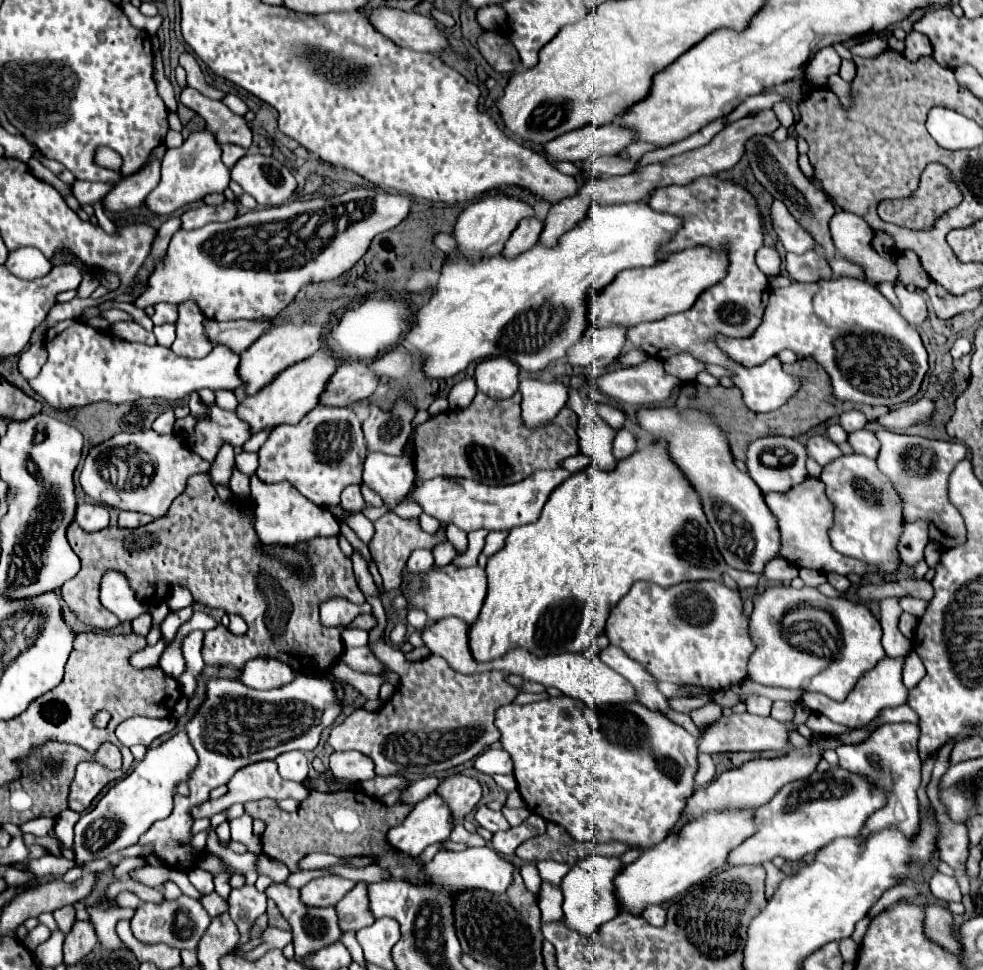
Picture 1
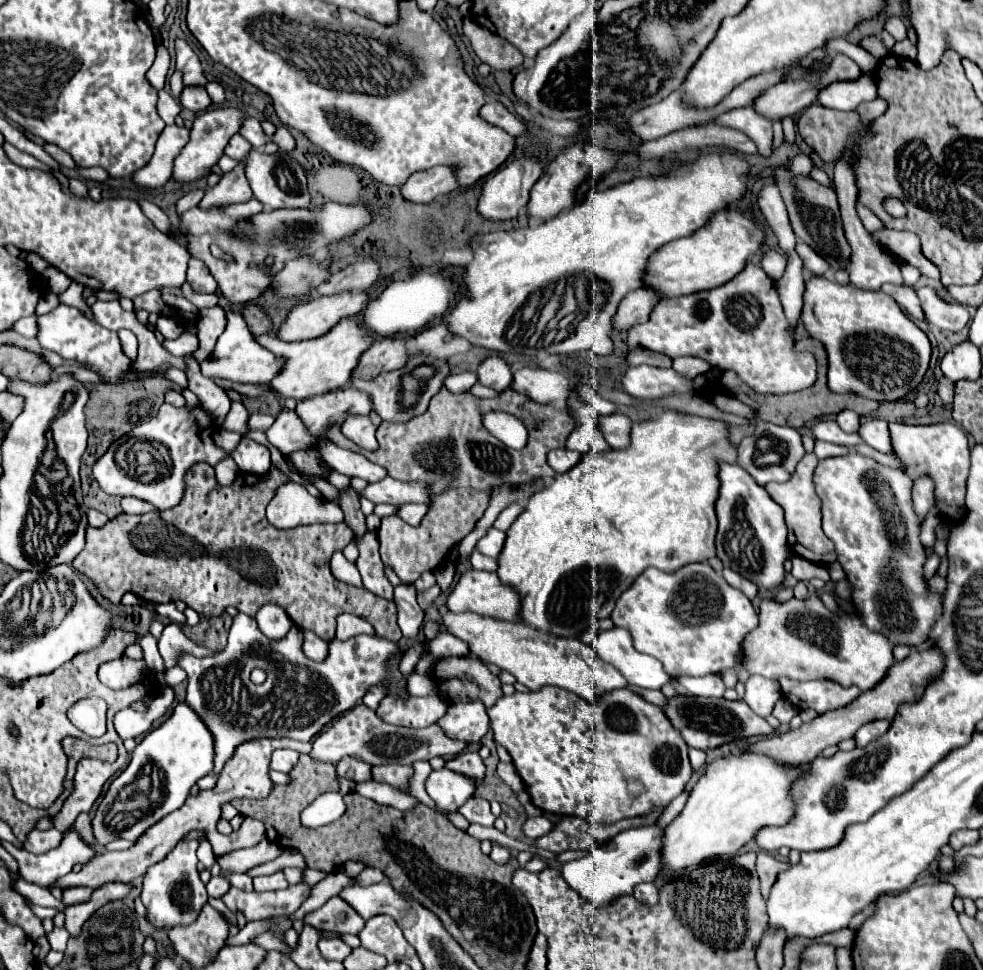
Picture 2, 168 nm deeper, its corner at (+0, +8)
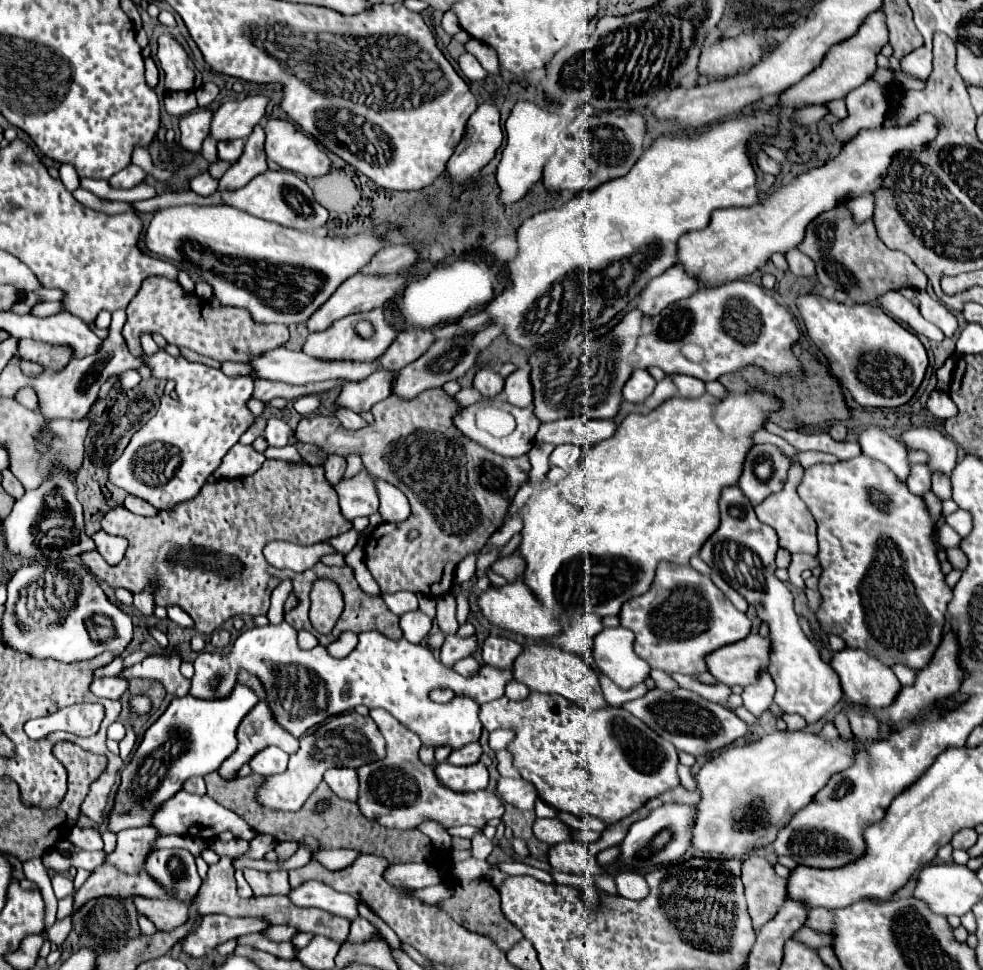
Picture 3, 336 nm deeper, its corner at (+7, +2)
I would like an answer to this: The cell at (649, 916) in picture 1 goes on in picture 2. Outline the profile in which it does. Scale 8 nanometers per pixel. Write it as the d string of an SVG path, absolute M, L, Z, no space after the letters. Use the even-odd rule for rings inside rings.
M642 882L634 888L634 898L646 906L658 904L658 888L652 882Z

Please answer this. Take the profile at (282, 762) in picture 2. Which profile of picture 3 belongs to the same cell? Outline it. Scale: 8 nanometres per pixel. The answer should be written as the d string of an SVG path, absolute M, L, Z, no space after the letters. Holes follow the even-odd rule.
M267 746L257 752L247 764L253 772L263 776L270 776L284 772L287 768L289 756L277 746Z

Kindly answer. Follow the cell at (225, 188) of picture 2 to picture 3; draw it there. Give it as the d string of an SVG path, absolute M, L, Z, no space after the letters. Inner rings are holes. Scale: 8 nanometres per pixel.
M257 126L253 134L245 140L245 150L241 158L231 164L231 168L221 178L221 190L225 188L239 188L251 182L251 178L263 174L267 170L267 156L265 156L265 132L263 126Z

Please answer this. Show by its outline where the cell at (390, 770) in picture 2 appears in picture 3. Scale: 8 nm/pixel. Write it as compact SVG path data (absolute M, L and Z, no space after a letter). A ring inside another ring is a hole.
M371 710L369 714L373 722L379 726L385 742L387 742L387 756L377 762L369 762L357 768L359 776L359 810L365 818L397 830L413 830L425 820L435 820L443 828L449 826L485 826L491 818L503 816L503 800L489 790L477 792L453 792L445 788L439 778L435 776L437 762L423 764L417 754L417 734L397 722L385 710Z

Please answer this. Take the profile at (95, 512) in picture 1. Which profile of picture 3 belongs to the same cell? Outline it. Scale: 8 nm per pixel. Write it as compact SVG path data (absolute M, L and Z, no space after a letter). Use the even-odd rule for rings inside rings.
M99 530L97 534L93 534L93 540L97 544L97 552L105 558L105 562L109 566L117 566L125 554L125 538L117 538L117 536L109 536L103 530Z

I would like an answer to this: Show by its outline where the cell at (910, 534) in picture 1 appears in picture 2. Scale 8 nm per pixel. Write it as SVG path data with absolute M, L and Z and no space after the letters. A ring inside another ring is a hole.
M920 478L914 482L912 488L912 498L914 498L914 510L920 522L926 520L926 514L934 508L934 484L928 478Z

